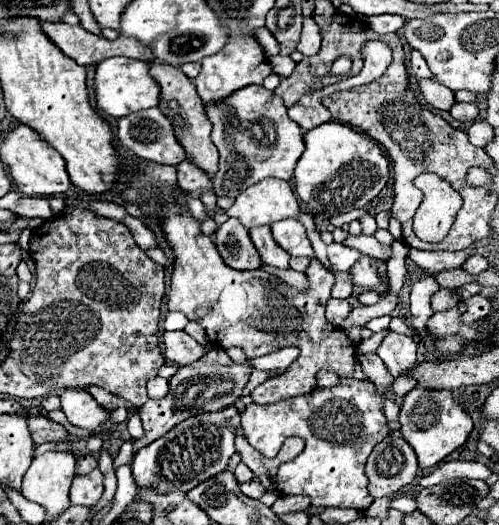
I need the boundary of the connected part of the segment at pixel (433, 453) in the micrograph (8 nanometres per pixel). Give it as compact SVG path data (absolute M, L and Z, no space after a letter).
M413 389L403 397L401 405L401 437L413 447L419 459L421 469L429 469L439 465L447 455L451 455L455 449L459 449L473 431L473 421L465 413L465 409L455 403L453 391L431 391L431 389Z

